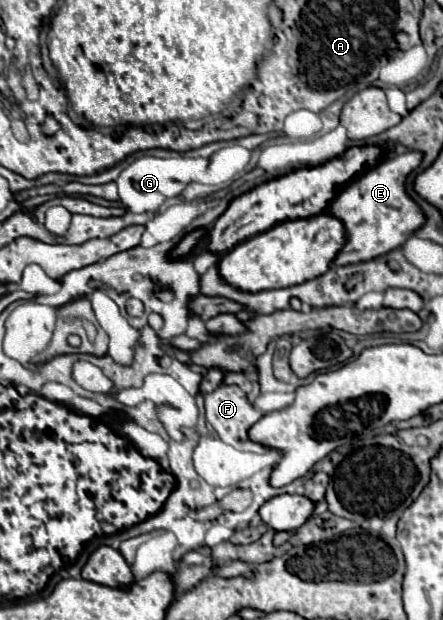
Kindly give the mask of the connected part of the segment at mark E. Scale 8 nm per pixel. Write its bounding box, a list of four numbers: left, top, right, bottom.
[327,151,425,265]

